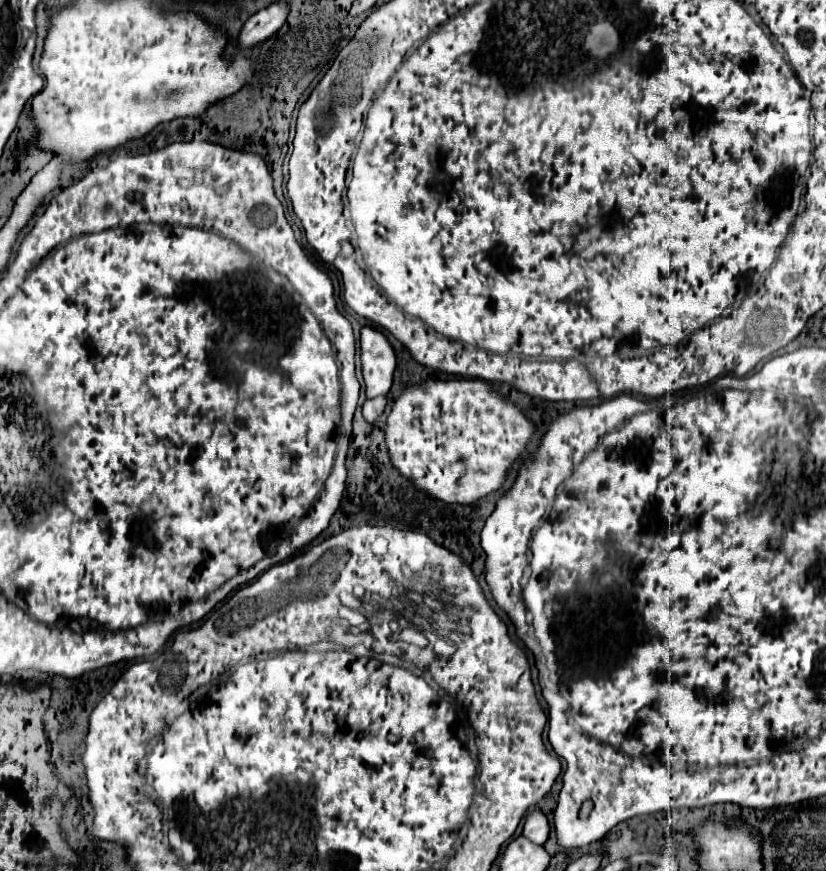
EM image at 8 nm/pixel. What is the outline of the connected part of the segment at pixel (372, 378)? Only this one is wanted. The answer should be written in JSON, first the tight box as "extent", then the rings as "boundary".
{"extent":[361,327,395,399],"boundary":[[[373,327],[361,329],[361,371],[367,385],[367,399],[387,395],[393,385],[395,351],[389,339]]]}

